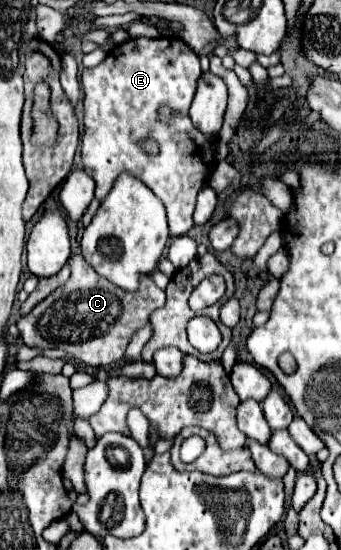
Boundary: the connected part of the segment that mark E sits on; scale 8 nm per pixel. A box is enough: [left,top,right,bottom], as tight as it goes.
[80,37,216,237]

